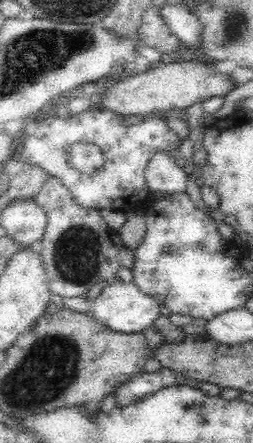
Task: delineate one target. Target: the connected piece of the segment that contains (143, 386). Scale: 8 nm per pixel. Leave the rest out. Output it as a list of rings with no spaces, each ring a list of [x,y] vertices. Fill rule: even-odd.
[[[160,367],[153,373],[144,372],[137,375],[130,383],[125,383],[122,388],[117,388],[113,394],[119,409],[129,407],[133,403],[144,399],[147,395],[160,391],[165,387],[179,386],[183,383],[190,387],[203,390],[206,394],[218,393],[221,390],[207,382],[200,382],[196,379],[187,379],[185,375],[177,373],[175,370]]]

